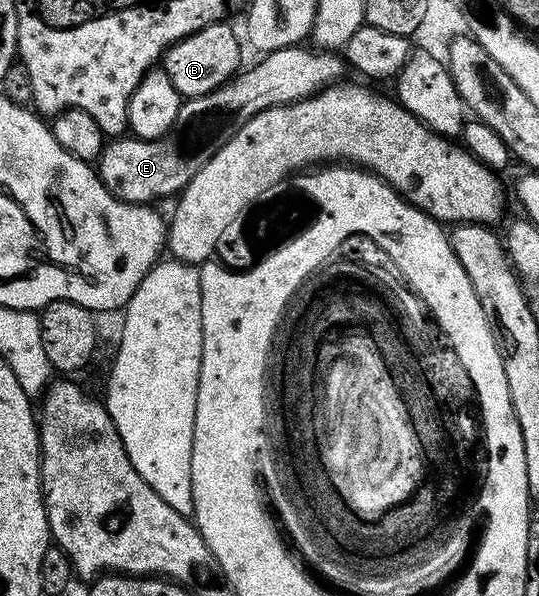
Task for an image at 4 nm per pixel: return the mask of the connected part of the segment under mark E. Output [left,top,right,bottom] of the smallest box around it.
[97,45,347,205]

